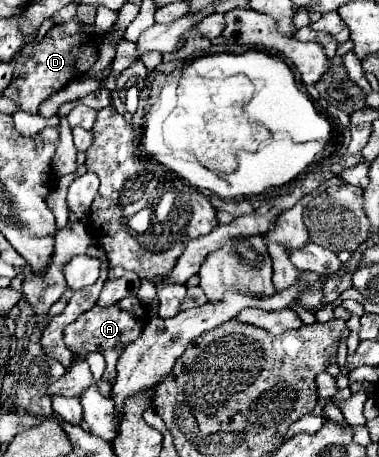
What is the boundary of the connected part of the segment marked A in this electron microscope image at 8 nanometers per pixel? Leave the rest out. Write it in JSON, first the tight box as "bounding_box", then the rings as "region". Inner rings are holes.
{"bounding_box":[65,296,147,382],"region":[[[131,296],[127,300],[121,300],[109,308],[101,308],[101,306],[93,306],[91,310],[87,310],[85,314],[81,314],[81,318],[77,318],[73,324],[69,324],[65,328],[65,344],[67,348],[73,350],[75,358],[85,358],[89,352],[99,352],[105,356],[107,368],[103,374],[103,380],[113,382],[117,376],[115,364],[121,356],[121,352],[125,350],[125,344],[131,344],[145,328],[147,324],[147,314],[143,314],[143,304],[137,296]]]}

